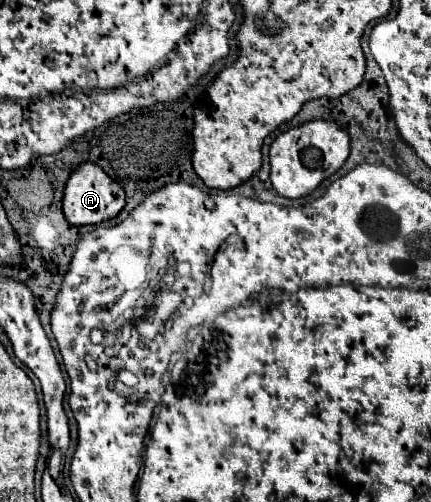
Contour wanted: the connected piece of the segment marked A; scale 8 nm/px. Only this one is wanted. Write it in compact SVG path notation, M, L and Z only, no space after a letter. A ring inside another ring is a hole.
M83 164L73 172L73 176L67 180L65 196L63 196L63 212L71 226L87 226L87 224L101 224L111 218L115 218L125 206L125 192L119 188L117 182L109 180L101 168L95 168L95 164Z

